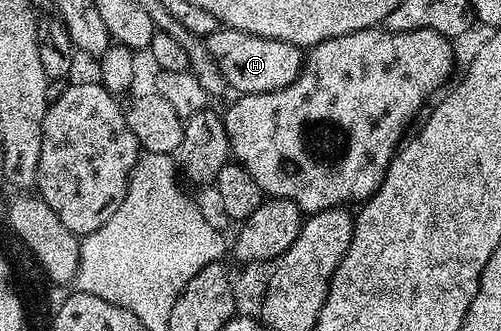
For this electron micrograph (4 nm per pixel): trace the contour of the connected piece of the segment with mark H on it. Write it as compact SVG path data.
M225 26L205 37L205 42L208 54L212 54L216 66L220 66L220 74L224 74L227 85L238 94L275 92L296 82L302 72L304 52L292 42L280 42Z

